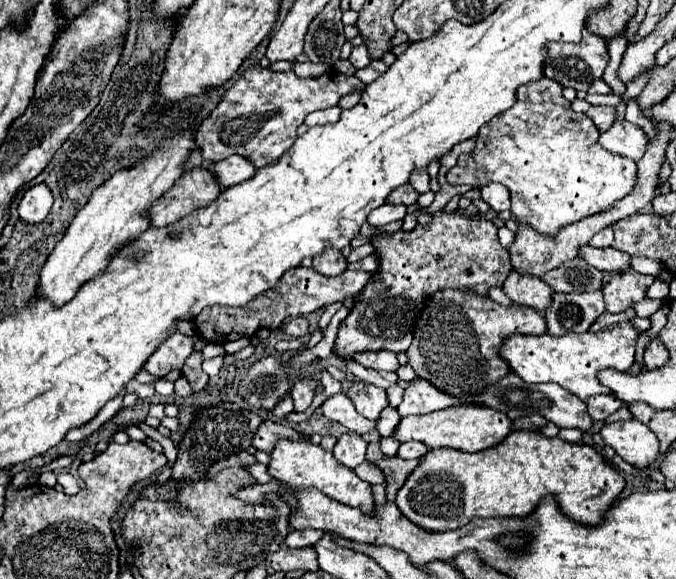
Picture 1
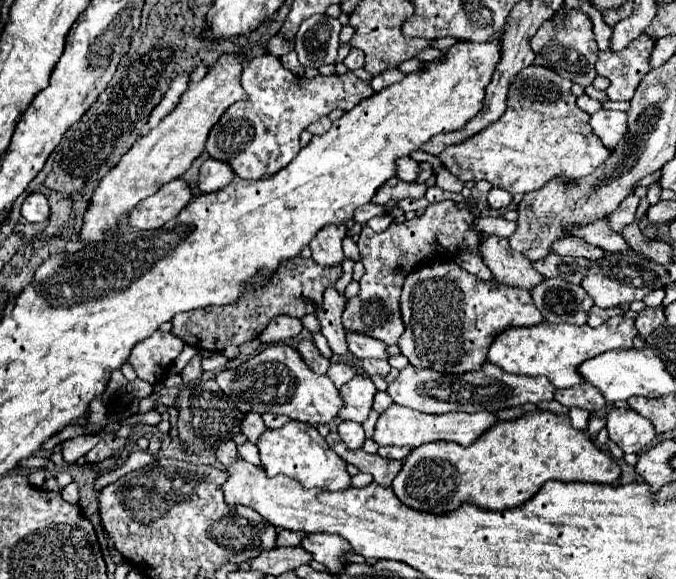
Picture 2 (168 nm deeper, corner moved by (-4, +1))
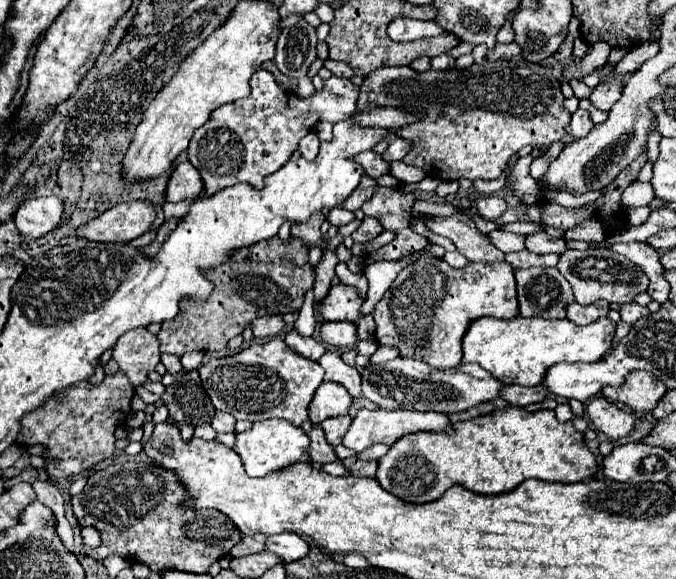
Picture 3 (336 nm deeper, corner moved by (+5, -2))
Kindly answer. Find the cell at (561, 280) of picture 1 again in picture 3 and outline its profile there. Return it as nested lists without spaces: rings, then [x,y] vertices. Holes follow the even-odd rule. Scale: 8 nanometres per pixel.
[[[523,249],[517,253],[507,253],[505,261],[511,263],[515,269],[527,269],[527,267],[539,267],[539,265],[555,267],[559,261],[559,255],[537,255],[537,253]]]

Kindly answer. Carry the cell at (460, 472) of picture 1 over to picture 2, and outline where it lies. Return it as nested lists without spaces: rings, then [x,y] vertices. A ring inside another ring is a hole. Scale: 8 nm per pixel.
[[[532,412],[518,420],[500,420],[472,446],[434,442],[414,448],[394,478],[392,490],[400,502],[420,512],[448,514],[466,502],[500,512],[526,504],[548,480],[614,484],[620,476],[618,462],[598,450],[586,432],[572,428],[568,416]]]

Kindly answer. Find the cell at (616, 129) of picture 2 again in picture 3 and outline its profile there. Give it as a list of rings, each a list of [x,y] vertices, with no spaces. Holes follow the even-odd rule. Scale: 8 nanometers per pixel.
[[[577,109],[577,111],[571,115],[569,125],[565,127],[565,131],[569,131],[569,135],[573,135],[575,139],[585,137],[591,129],[593,129],[593,123],[591,123],[591,119],[589,119],[589,113],[583,111],[583,109]]]

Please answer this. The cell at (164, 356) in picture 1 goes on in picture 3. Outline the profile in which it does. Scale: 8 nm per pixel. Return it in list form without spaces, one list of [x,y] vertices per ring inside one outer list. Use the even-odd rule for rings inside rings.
[[[145,327],[133,329],[113,347],[113,359],[119,363],[121,371],[129,377],[131,385],[143,385],[147,381],[147,373],[155,369],[159,363],[159,341]]]

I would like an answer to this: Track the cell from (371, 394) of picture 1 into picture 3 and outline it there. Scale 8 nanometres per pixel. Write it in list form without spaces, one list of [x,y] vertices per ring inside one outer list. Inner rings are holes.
[[[321,383],[309,403],[309,421],[319,425],[329,415],[345,415],[351,405],[351,395],[339,383]]]

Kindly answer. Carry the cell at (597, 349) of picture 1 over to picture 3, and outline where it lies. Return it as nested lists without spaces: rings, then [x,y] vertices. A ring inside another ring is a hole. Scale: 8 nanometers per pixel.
[[[479,317],[469,323],[463,337],[463,359],[465,363],[479,363],[497,381],[505,385],[533,387],[541,383],[547,367],[561,361],[597,361],[613,347],[615,323],[607,317],[599,317],[595,323],[581,327],[569,319],[543,319],[543,317],[513,317],[495,319]]]

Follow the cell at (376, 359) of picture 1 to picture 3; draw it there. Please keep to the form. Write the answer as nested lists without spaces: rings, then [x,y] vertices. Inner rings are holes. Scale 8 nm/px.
[[[325,321],[319,327],[319,335],[327,345],[339,351],[349,351],[357,347],[357,329],[351,321]]]

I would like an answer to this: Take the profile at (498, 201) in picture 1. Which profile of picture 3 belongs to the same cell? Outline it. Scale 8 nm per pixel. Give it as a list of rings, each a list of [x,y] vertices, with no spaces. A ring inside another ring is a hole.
[[[495,195],[479,197],[477,199],[477,209],[479,209],[481,217],[497,221],[507,211],[507,201],[503,197],[495,197]]]

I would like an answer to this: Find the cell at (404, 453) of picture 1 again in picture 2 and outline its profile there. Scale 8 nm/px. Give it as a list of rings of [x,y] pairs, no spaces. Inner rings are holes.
[[[382,446],[382,448],[378,450],[380,456],[384,456],[384,458],[394,458],[394,460],[404,460],[410,452],[412,452],[412,448],[408,448],[408,446]]]

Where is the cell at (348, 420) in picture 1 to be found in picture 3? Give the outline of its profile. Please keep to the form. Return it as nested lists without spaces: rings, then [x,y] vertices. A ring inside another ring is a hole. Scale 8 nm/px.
[[[273,337],[265,343],[253,343],[241,353],[209,359],[199,367],[201,383],[215,409],[233,415],[235,419],[261,421],[261,419],[285,419],[293,425],[301,425],[307,419],[309,399],[323,381],[323,367],[287,347],[281,337]]]

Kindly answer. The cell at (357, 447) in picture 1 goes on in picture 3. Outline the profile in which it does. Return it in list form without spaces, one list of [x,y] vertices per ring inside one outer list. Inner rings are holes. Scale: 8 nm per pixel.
[[[341,415],[341,417],[329,417],[325,421],[321,421],[321,427],[325,431],[325,439],[329,445],[341,445],[341,439],[345,435],[345,431],[349,429],[351,417],[349,415]]]

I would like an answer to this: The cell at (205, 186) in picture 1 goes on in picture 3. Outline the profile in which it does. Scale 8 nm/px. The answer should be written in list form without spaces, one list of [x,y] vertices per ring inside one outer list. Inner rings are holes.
[[[129,201],[115,205],[77,229],[77,237],[95,243],[129,243],[149,231],[155,221],[153,205],[145,201]]]

